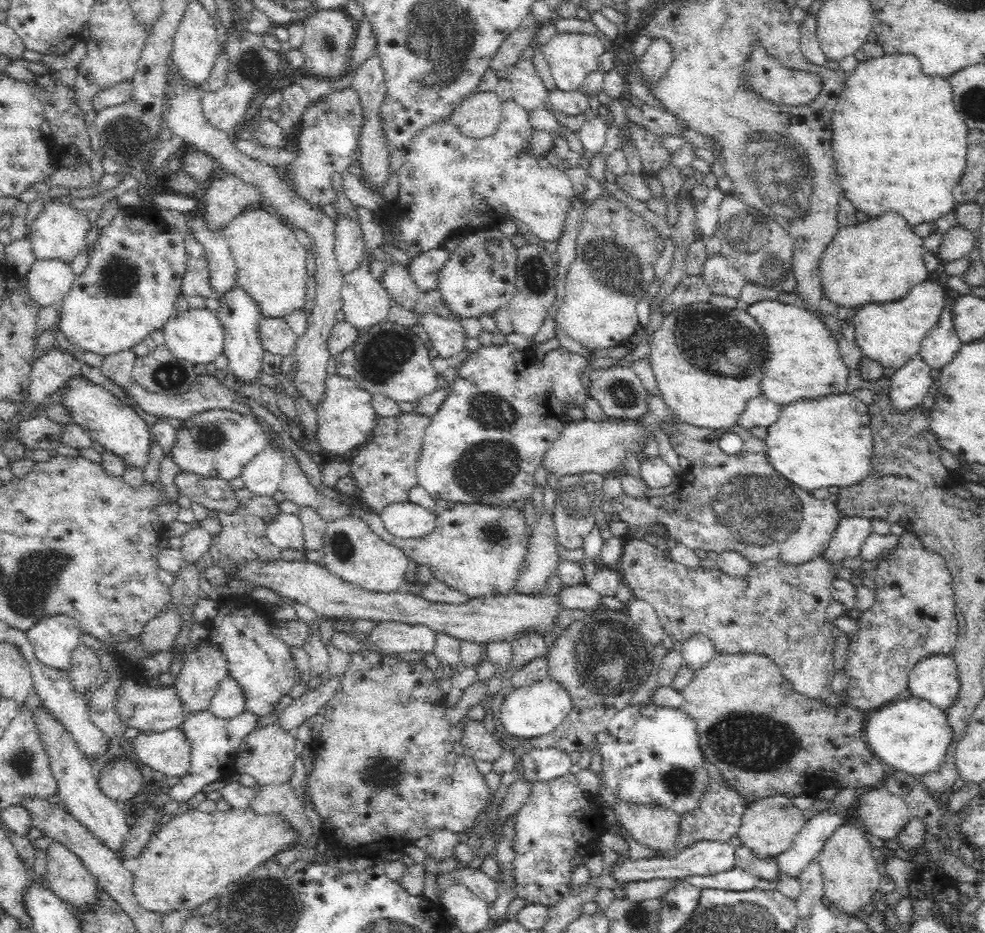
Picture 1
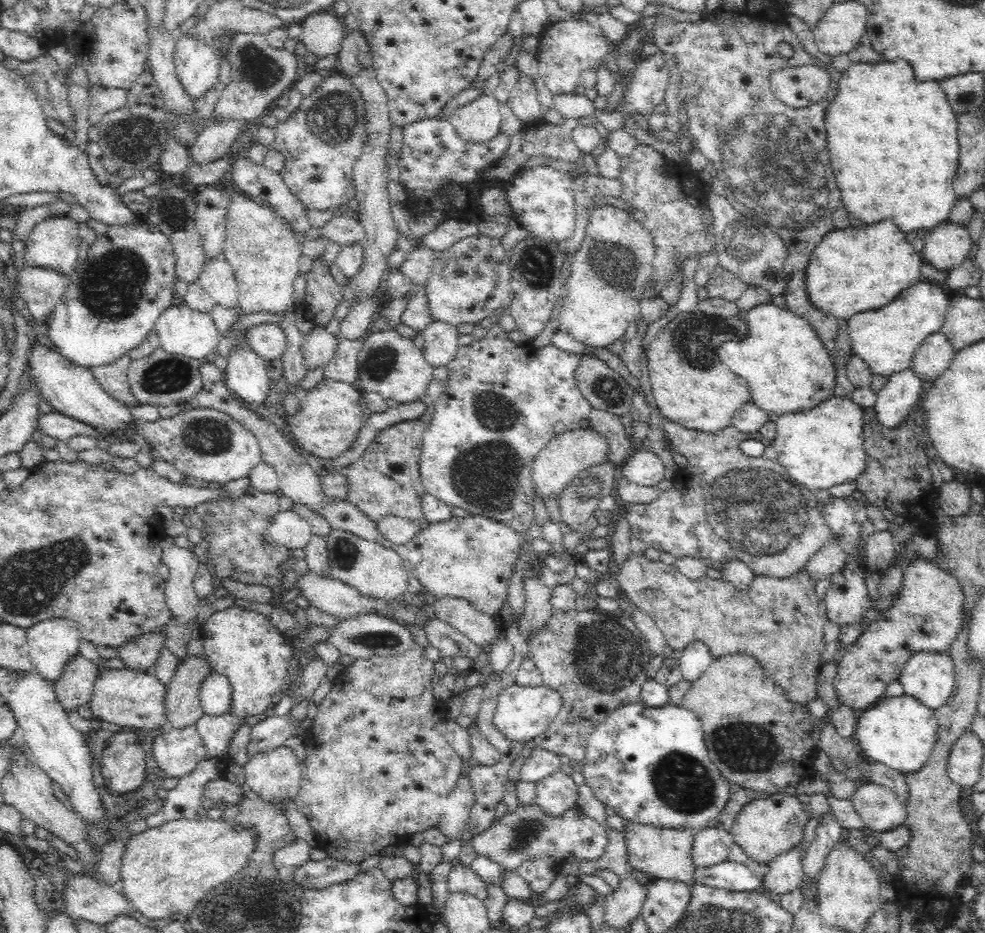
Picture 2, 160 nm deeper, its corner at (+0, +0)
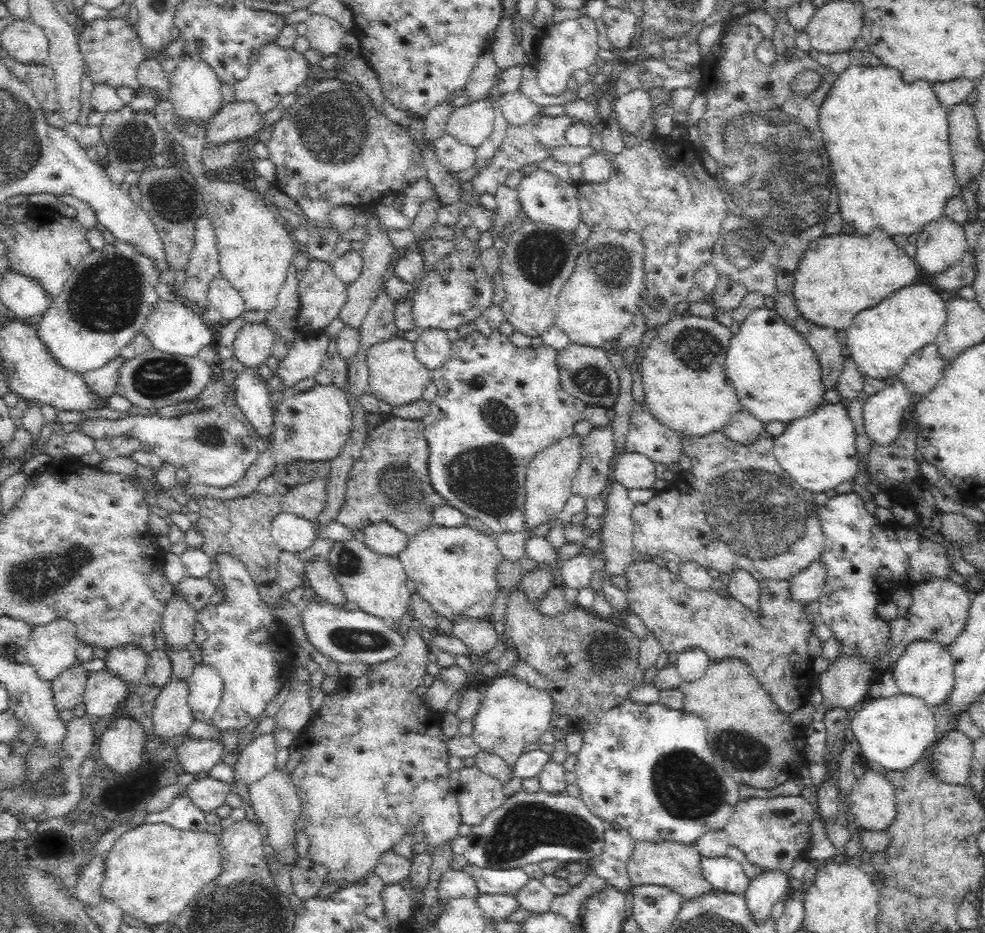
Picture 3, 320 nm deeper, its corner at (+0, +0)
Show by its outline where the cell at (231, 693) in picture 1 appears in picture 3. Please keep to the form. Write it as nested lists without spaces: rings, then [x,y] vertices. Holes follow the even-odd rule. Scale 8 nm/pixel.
[[[198,663],[189,681],[188,702],[196,720],[212,719],[221,702],[223,680],[213,666]]]

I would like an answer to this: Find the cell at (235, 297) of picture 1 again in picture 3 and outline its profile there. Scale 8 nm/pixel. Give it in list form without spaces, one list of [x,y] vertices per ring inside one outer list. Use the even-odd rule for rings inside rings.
[[[244,368],[234,376],[234,396],[232,401],[235,411],[248,426],[256,432],[257,438],[267,440],[273,430],[273,408],[271,394],[266,389],[264,378],[258,374],[258,368]]]

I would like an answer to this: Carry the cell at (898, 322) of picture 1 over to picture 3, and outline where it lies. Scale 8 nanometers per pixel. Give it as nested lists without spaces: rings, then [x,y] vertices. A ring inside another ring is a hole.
[[[911,284],[897,290],[875,308],[864,310],[848,328],[849,357],[864,376],[885,380],[897,378],[910,356],[919,348],[937,340],[946,325],[947,302],[926,284]]]

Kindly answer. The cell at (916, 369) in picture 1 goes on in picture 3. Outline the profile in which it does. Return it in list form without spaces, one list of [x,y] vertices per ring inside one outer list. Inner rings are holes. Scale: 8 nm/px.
[[[895,378],[891,386],[870,395],[863,403],[864,425],[871,441],[888,446],[901,434],[900,423],[907,422],[911,407],[912,393],[906,383]]]

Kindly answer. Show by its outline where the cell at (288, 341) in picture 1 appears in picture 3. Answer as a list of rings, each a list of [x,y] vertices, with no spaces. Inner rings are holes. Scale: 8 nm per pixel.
[[[264,322],[246,323],[237,332],[233,355],[246,368],[258,368],[272,356],[277,336]]]

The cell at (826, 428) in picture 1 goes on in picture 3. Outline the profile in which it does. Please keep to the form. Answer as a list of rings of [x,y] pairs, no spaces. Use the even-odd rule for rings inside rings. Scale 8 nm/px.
[[[824,402],[809,415],[788,421],[786,430],[773,440],[773,452],[780,466],[800,486],[813,493],[826,492],[858,474],[860,457],[856,438],[854,423],[845,403]]]

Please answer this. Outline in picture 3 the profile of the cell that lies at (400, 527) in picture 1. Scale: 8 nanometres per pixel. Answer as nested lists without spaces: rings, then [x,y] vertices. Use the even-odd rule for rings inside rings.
[[[378,521],[364,528],[364,541],[380,554],[400,557],[410,536],[386,521]]]

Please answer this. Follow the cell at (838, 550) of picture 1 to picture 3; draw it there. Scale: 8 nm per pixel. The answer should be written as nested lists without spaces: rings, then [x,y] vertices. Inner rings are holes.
[[[820,557],[790,580],[791,594],[795,599],[806,604],[818,600],[826,585],[827,576],[828,567]]]

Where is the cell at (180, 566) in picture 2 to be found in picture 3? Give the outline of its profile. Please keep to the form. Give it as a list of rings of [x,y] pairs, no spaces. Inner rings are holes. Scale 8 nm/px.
[[[175,585],[162,617],[161,625],[166,635],[166,643],[176,650],[187,649],[186,646],[194,641],[197,614],[196,607],[188,603],[179,586]]]

